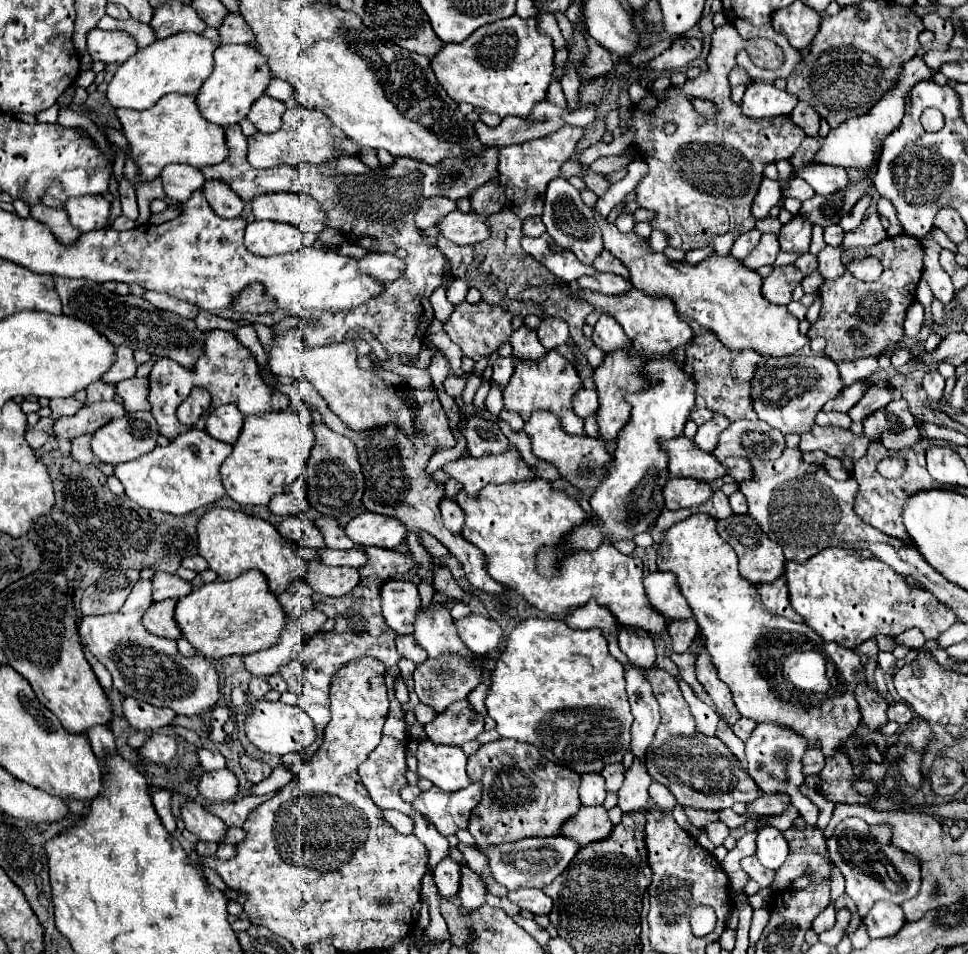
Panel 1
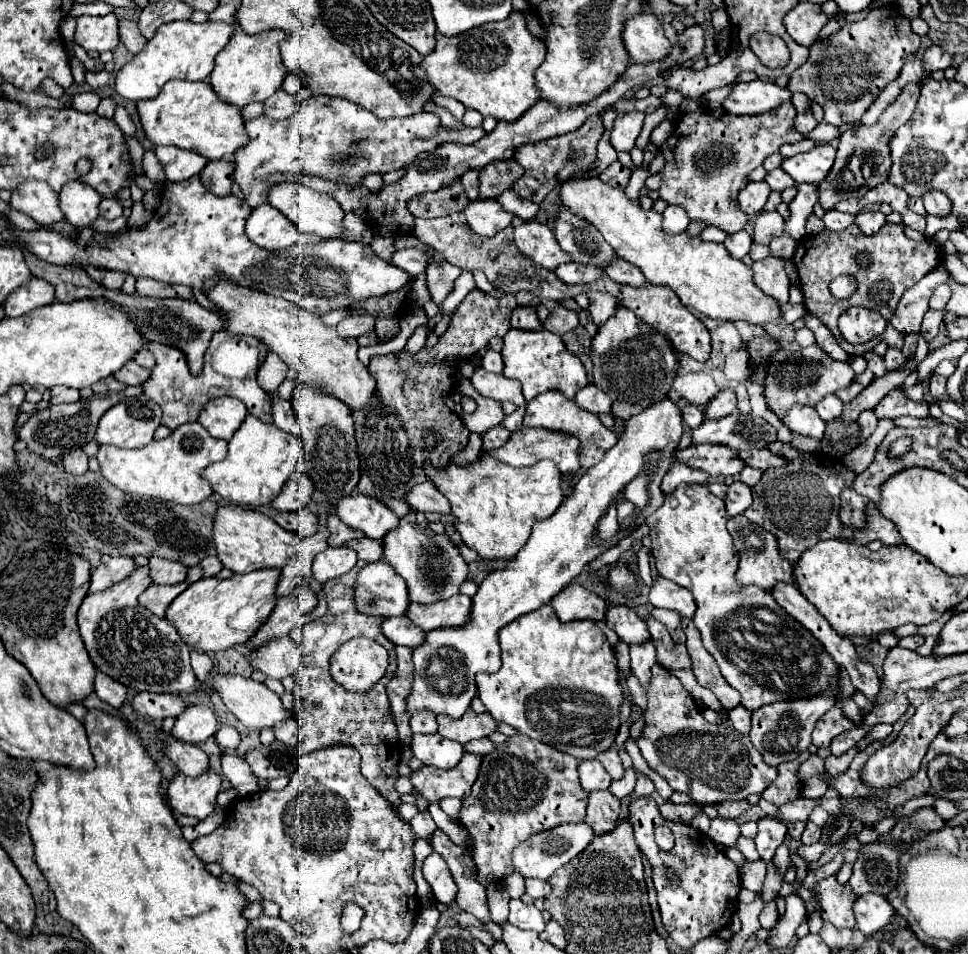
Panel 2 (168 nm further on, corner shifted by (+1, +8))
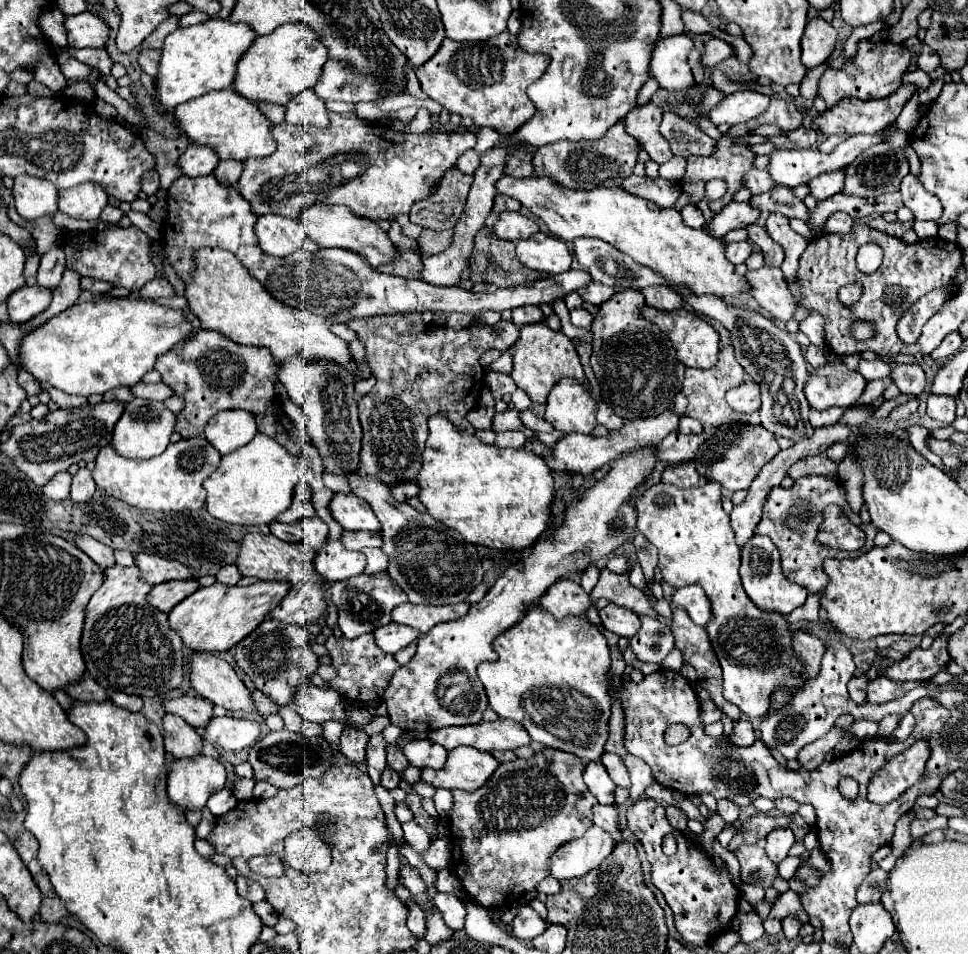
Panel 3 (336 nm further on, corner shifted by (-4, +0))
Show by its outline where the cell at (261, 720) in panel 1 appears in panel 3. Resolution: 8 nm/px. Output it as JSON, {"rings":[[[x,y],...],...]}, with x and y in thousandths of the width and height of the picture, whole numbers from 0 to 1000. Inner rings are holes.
{"rings":[[[199,683],[195,690],[195,715],[197,721],[220,738],[235,744],[261,746],[259,725],[243,706],[241,698],[216,683]]]}

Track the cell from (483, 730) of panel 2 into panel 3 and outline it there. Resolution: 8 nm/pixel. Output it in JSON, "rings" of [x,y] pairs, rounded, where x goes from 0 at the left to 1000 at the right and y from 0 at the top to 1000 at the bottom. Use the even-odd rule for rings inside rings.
{"rings":[[[511,755],[495,757],[485,761],[464,761],[458,765],[442,767],[441,774],[456,780],[460,786],[470,786],[472,782],[487,782],[491,786],[532,786],[549,780],[549,771],[536,757]]]}

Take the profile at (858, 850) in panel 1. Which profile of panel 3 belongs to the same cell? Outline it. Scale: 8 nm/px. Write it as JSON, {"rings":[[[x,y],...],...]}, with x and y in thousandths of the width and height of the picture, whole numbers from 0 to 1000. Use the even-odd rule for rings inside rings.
{"rings":[[[910,910],[900,912],[900,916],[896,916],[896,920],[885,931],[885,945],[887,948],[904,948],[904,945],[908,945],[910,937],[914,933],[914,920],[916,920],[914,912],[910,912]]]}

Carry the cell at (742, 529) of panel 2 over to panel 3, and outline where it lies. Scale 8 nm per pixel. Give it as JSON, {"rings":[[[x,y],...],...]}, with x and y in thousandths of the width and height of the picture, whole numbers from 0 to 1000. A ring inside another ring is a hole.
{"rings":[[[778,562],[776,568],[772,568],[772,572],[768,574],[765,608],[768,608],[768,616],[772,625],[780,631],[784,639],[790,639],[790,642],[805,642],[813,646],[821,637],[830,635],[834,629],[834,618],[830,618],[830,614],[821,614],[819,610],[813,610],[813,606],[809,606],[809,600],[805,593],[805,579],[801,570],[788,562]]]}

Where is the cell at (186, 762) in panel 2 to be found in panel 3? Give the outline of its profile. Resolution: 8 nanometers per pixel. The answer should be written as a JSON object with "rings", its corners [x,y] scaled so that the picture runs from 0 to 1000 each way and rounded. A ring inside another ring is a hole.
{"rings":[[[170,748],[168,763],[170,763],[170,786],[179,795],[193,795],[208,790],[210,776],[206,767],[197,759],[193,759],[187,751]]]}

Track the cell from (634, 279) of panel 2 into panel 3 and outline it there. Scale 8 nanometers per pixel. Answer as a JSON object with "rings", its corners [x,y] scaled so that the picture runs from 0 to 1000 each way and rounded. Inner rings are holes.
{"rings":[[[675,300],[668,304],[662,304],[668,319],[677,321],[681,325],[701,325],[704,323],[704,312],[697,308],[697,304],[689,304],[687,300]]]}

